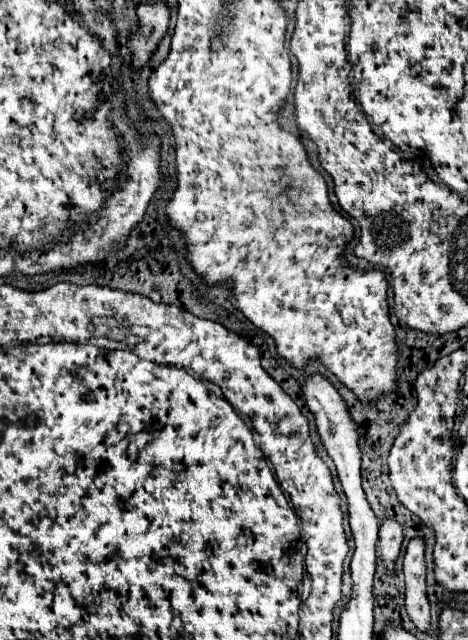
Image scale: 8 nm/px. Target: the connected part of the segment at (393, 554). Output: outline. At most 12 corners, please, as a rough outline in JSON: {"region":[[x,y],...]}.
{"region":[[384,519],[378,539],[378,557],[388,573],[402,547],[402,525]]}

